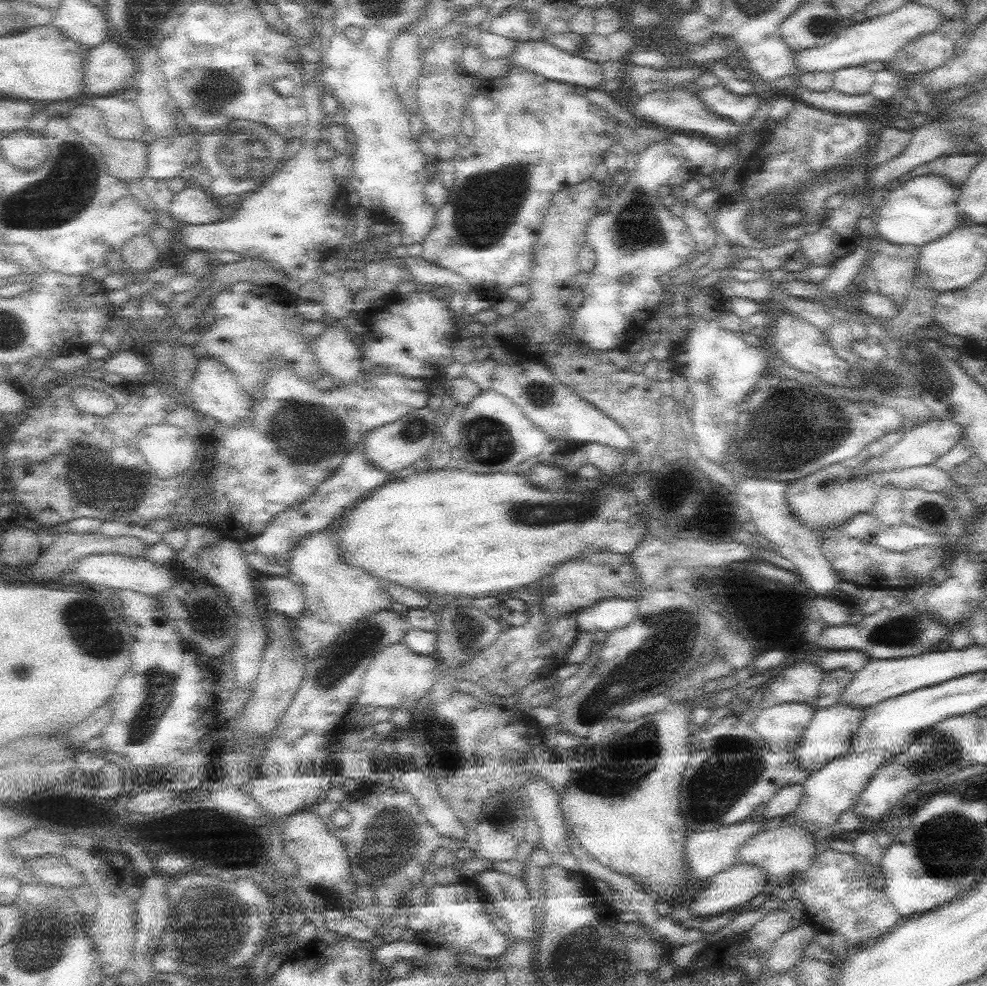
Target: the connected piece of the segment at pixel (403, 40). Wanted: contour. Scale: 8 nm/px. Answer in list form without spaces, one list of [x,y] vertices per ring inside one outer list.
[[[411,30],[400,32],[390,48],[389,73],[396,83],[406,116],[418,114],[418,79],[423,69],[422,47],[425,42]]]

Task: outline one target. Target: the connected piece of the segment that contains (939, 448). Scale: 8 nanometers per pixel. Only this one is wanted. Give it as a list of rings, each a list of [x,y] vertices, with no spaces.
[[[952,419],[929,420],[904,432],[900,442],[880,457],[870,457],[867,461],[859,463],[860,473],[858,474],[862,474],[862,470],[866,470],[866,474],[874,474],[874,472],[890,472],[890,470],[904,470],[934,464],[938,458],[942,458],[956,446],[960,437],[965,437],[963,424]]]

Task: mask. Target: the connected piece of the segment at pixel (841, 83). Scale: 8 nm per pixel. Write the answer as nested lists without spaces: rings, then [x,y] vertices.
[[[867,65],[850,66],[837,70],[834,78],[833,86],[844,94],[868,94],[875,81],[875,72]]]

